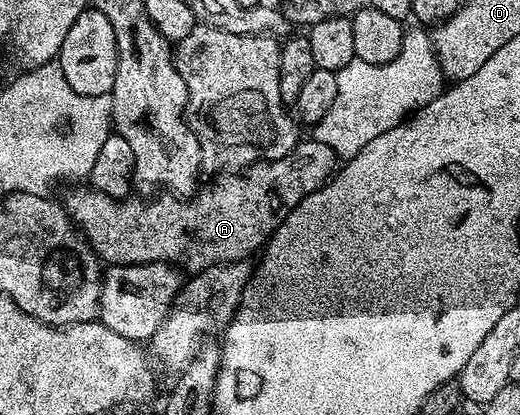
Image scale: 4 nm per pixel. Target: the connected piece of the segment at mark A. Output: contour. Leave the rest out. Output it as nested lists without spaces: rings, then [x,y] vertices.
[[[314,138],[304,139],[300,144],[291,151],[291,155],[281,158],[280,160],[265,160],[262,164],[252,164],[242,174],[219,174],[214,177],[215,184],[211,184],[207,189],[200,191],[194,198],[180,198],[170,194],[159,194],[154,198],[139,198],[143,200],[131,200],[132,198],[124,198],[115,200],[112,196],[107,196],[103,192],[99,192],[96,188],[90,186],[75,186],[71,193],[65,199],[65,207],[68,216],[71,218],[72,224],[81,233],[84,240],[90,244],[91,249],[99,257],[100,261],[112,264],[170,264],[178,266],[180,269],[186,270],[188,273],[194,274],[202,272],[205,268],[213,268],[215,264],[224,262],[234,262],[236,260],[247,260],[250,252],[258,253],[264,247],[265,238],[270,237],[275,227],[283,222],[285,217],[297,207],[303,199],[309,194],[313,194],[317,189],[323,187],[337,171],[337,157],[333,150],[329,150],[329,146],[325,146]]]

